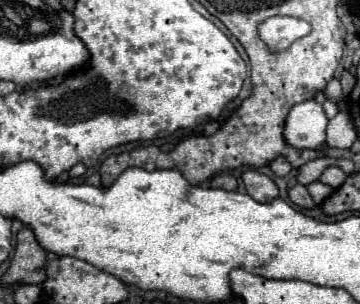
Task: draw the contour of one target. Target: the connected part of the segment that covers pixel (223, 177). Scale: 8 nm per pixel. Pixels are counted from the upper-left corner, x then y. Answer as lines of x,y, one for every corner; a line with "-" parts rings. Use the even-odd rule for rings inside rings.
219,174
211,180
213,188
223,188
223,190
237,190
237,180
229,174

